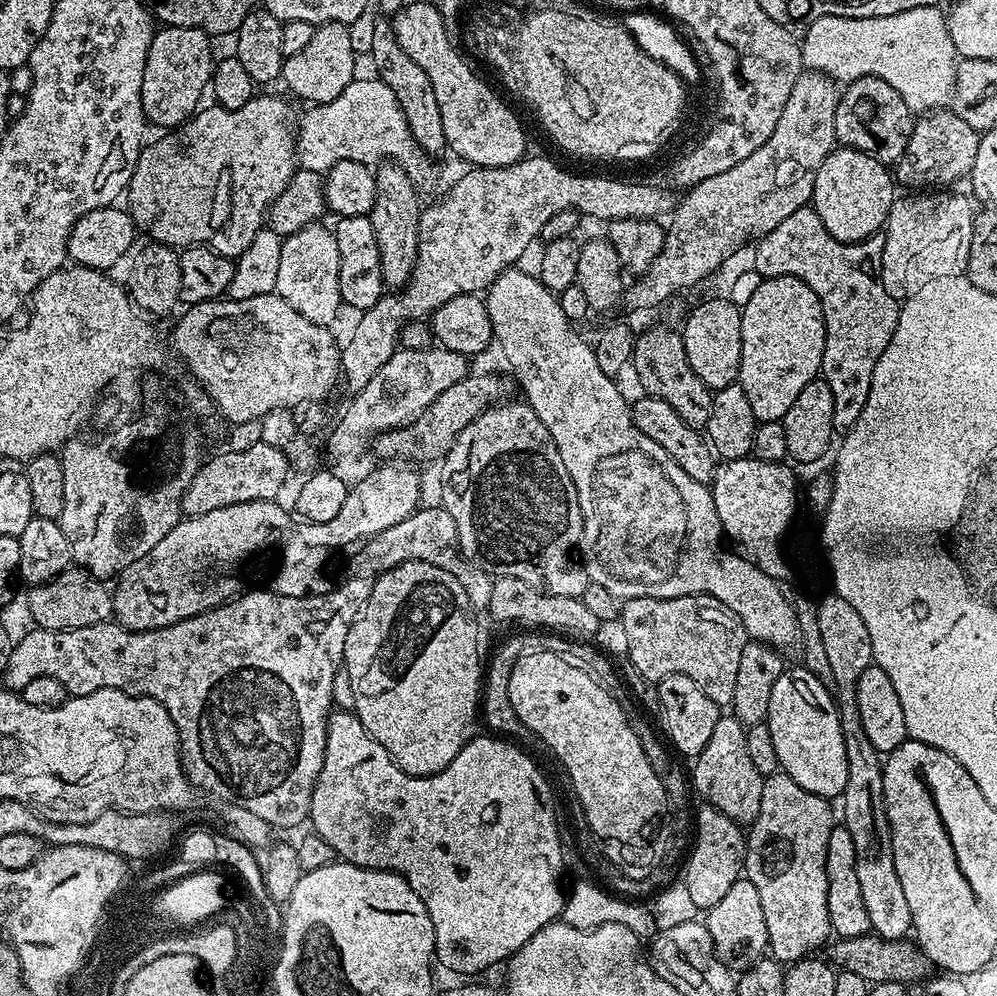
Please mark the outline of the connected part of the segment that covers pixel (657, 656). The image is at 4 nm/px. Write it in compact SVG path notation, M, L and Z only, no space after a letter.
M713 596L634 598L623 601L618 624L624 627L628 660L642 679L659 682L670 674L686 674L715 704L731 705L746 633L725 604Z

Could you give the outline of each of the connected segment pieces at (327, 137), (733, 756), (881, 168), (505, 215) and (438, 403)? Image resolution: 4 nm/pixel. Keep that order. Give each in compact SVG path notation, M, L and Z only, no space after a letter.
M380 79L370 82L353 80L338 98L334 98L334 102L313 104L307 110L309 112L301 120L299 117L296 132L299 167L324 174L334 162L385 160L399 164L417 186L423 185L423 180L431 174L433 157L420 151L410 134L410 126L406 126L406 116L394 98L394 90Z
M731 714L721 715L718 726L714 726L714 734L710 734L710 742L700 751L699 756L695 757L692 768L692 784L696 787L698 795L704 799L705 805L717 808L726 818L730 818L734 823L741 826L751 826L758 818L762 810L762 786L766 777L761 774L754 761L750 758L750 753L746 751L746 728L735 716Z
M840 146L818 167L810 204L829 234L847 244L857 244L868 236L877 235L885 227L892 203L898 196L895 187L889 165L868 152Z
M524 156L521 157L517 163L512 163L508 167L471 167L467 169L468 172L462 175L449 190L444 200L440 200L428 207L428 205L421 211L419 218L419 234L418 234L418 250L415 254L414 270L411 272L411 277L402 289L392 290L384 295L380 296L378 302L374 304L375 308L380 308L380 304L384 304L384 308L396 308L396 304L404 304L404 321L408 322L415 319L417 316L428 316L432 312L436 311L438 306L444 305L450 300L460 295L473 295L485 291L489 285L493 283L500 276L501 272L504 272L508 267L513 267L529 248L530 244L537 241L540 235L541 228L554 216L554 214L560 213L564 209L575 208L581 215L594 216L601 222L607 222L609 220L617 220L618 218L642 218L657 219L663 217L662 214L669 215L676 207L678 200L674 198L675 193L665 187L654 186L652 184L636 184L634 182L624 182L616 178L610 178L608 176L592 176L590 174L576 174L568 170L564 170L558 166L554 161L550 160L546 156Z
M465 375L450 390L446 390L430 406L426 406L419 416L401 423L398 428L391 428L389 432L382 432L374 440L374 452L384 462L416 462L412 460L436 460L448 455L452 443L478 418L487 412L497 402L503 401L504 384L498 377Z

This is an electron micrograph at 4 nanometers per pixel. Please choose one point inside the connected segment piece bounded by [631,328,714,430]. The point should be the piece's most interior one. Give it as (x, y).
(659, 357)

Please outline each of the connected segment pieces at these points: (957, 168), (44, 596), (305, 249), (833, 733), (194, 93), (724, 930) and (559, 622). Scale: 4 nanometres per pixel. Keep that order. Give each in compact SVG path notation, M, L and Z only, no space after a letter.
M929 110L912 125L906 150L894 165L895 179L908 190L924 190L927 184L948 184L963 176L965 179L974 166L980 137L981 133L966 126L955 110Z
M79 566L69 567L61 576L55 576L45 584L35 585L28 596L28 608L35 623L41 628L70 630L82 626L105 623L112 616L112 592L103 579L97 578Z
M324 222L307 224L294 234L283 237L282 258L278 261L278 282L275 295L282 297L302 318L310 318L315 324L331 325L337 313L340 299L340 259L338 258L338 242L336 233Z
M789 667L778 678L778 682L774 682L766 723L770 730L770 738L774 738L774 751L778 753L780 768L790 779L798 782L798 786L802 786L802 790L810 790L825 798L839 797L843 793L848 777L846 746L842 738L838 707L829 687L826 687L804 667Z
M164 26L153 35L140 91L144 118L149 125L157 124L160 130L175 130L201 107L200 99L204 92L206 96L214 67L211 43L208 33L200 28Z
M741 878L730 886L730 890L718 901L718 906L707 909L706 925L716 947L716 956L730 969L747 970L765 959L769 951L766 922L762 918L762 902L754 882Z
M496 576L493 579L486 612L500 620L513 620L520 630L555 630L560 634L576 634L572 632L592 632L602 624L594 618L594 614L590 614L581 597L566 598L562 594L542 592L513 576Z

